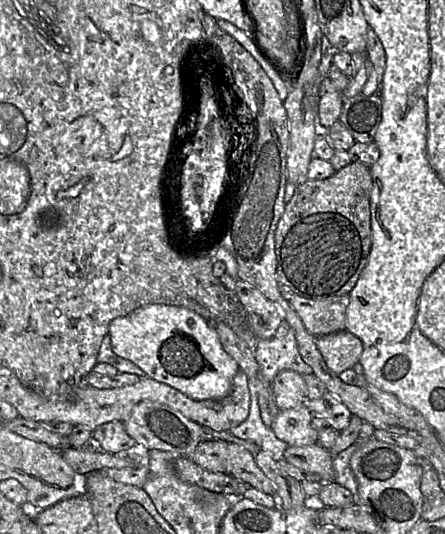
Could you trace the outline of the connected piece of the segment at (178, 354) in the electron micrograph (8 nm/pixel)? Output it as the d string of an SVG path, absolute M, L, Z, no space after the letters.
M148 305L109 324L111 349L115 355L137 365L151 379L167 384L194 400L221 400L232 389L232 381L240 370L237 362L223 349L214 324L197 313L180 306Z

